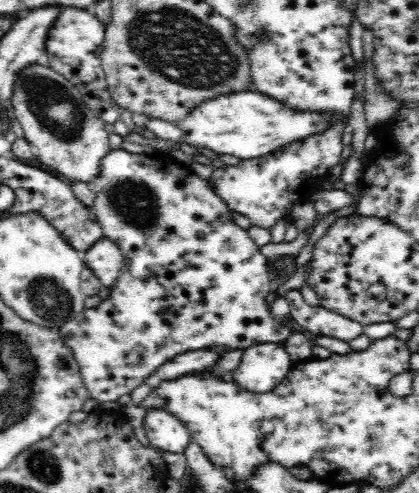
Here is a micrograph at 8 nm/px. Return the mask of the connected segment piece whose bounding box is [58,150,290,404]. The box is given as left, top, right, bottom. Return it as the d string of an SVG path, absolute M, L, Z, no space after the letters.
M112 150L104 156L100 178L92 188L96 192L94 212L104 238L118 244L124 266L108 300L94 310L80 312L58 330L78 362L90 398L100 404L118 402L168 360L186 352L214 344L246 350L258 344L282 344L290 336L264 302L272 292L268 258L260 254L260 246L248 238L246 230L234 224L232 210L216 196L210 182L198 178L192 168L184 168L178 162L162 162L156 156Z

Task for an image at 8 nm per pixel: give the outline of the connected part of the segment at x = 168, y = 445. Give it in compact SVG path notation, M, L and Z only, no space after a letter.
M148 408L144 414L144 432L152 448L162 452L184 454L190 434L168 408Z

